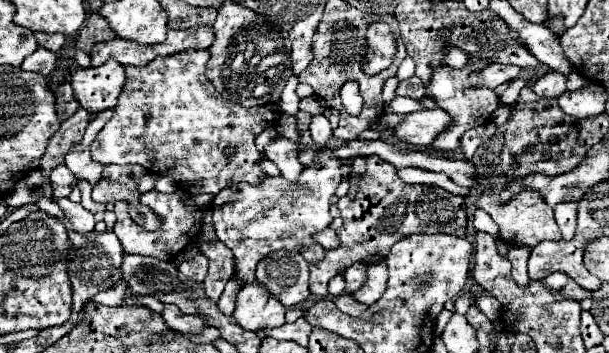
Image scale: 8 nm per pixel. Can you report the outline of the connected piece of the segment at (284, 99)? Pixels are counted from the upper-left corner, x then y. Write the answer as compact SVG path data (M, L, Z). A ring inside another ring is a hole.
M291 74L291 78L289 78L287 84L285 84L285 90L283 90L283 94L281 94L281 112L291 114L291 116L295 116L295 114L299 112L299 96L295 94L297 84L299 84L297 76Z

